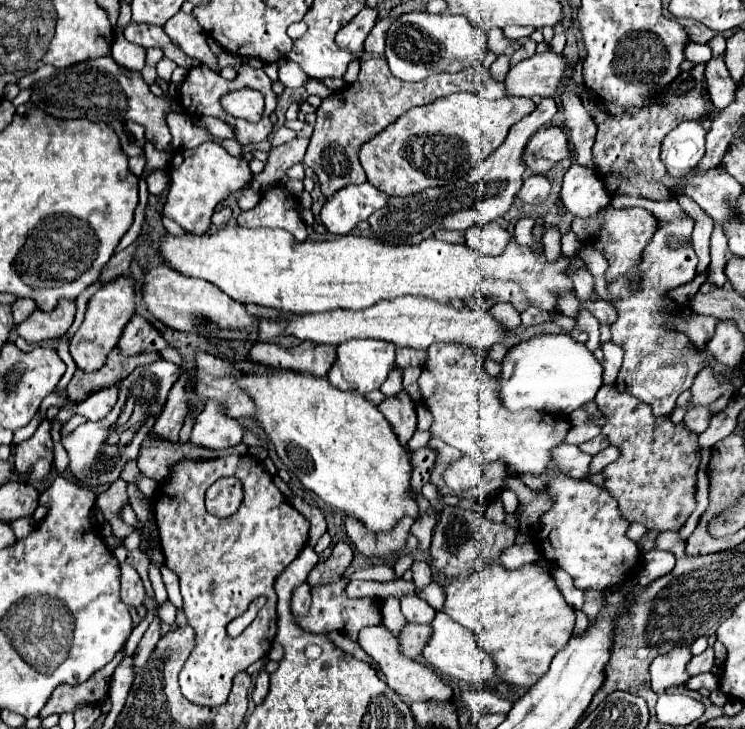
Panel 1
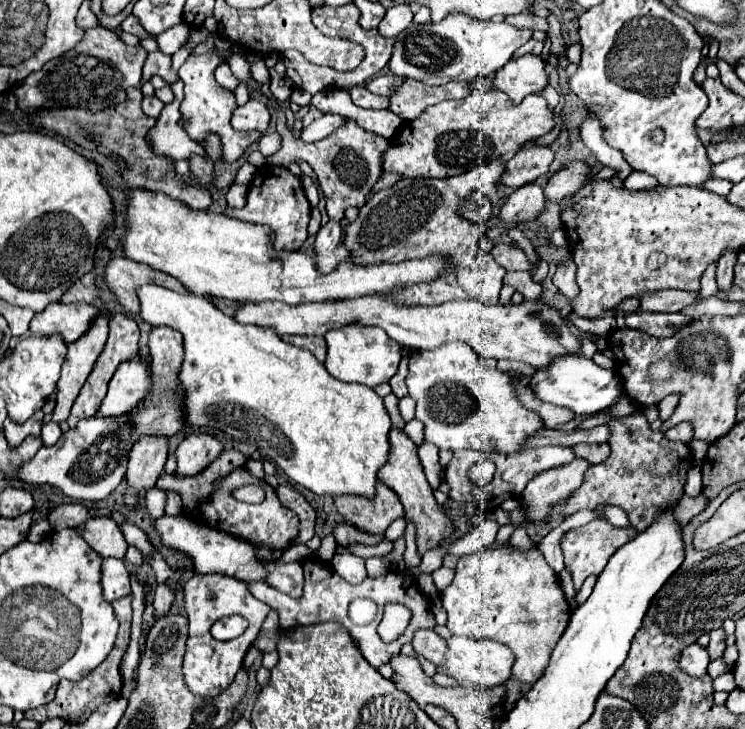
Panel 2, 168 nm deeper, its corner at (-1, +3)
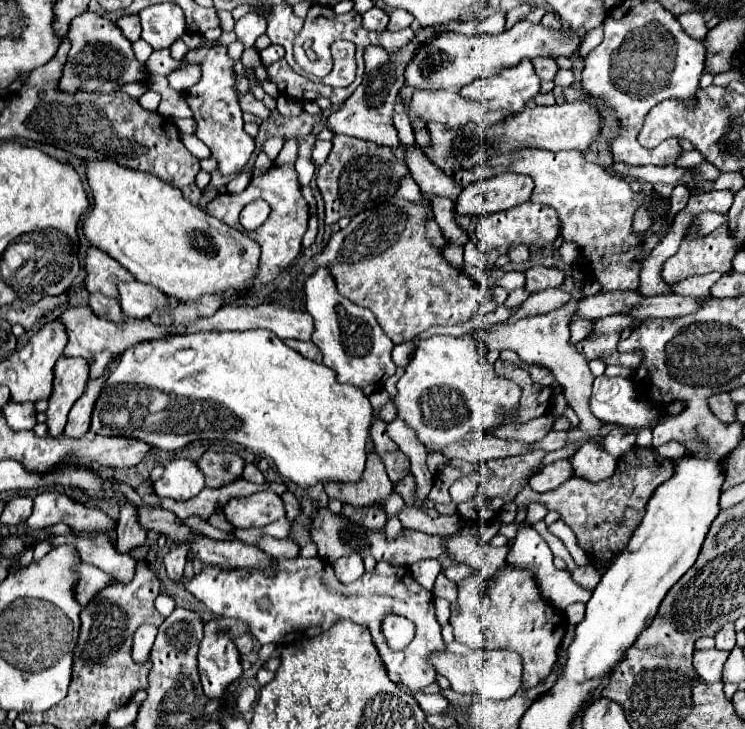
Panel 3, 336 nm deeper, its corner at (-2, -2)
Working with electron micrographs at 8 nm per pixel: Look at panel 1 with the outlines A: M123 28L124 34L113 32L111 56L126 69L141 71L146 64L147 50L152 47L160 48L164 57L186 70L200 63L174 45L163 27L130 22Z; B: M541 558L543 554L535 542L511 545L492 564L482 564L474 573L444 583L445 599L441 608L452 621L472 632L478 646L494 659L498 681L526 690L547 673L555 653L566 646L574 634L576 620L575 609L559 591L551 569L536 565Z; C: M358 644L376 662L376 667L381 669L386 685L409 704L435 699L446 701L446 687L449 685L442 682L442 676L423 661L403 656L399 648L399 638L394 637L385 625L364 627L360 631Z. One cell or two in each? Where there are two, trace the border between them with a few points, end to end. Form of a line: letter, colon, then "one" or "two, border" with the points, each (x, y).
A: two, border (123, 34), (126, 39), (147, 49)
B: two, border (498, 561), (510, 569), (522, 564), (535, 564)
C: one

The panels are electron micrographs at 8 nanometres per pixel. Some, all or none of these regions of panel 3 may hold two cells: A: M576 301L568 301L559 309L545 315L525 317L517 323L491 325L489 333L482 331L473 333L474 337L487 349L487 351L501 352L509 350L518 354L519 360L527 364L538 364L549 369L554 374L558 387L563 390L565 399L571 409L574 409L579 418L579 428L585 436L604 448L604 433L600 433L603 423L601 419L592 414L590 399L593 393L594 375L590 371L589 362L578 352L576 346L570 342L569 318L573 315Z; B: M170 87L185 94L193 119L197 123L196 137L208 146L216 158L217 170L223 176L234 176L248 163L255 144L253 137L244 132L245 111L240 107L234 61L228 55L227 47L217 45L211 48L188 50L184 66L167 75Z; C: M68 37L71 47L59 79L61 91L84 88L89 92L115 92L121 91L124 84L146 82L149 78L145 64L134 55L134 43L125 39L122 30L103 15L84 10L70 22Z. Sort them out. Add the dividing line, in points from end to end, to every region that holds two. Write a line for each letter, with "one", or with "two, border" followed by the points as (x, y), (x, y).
A: one
B: two, border (184, 65), (196, 63), (201, 70), (201, 76), (185, 94)
C: one

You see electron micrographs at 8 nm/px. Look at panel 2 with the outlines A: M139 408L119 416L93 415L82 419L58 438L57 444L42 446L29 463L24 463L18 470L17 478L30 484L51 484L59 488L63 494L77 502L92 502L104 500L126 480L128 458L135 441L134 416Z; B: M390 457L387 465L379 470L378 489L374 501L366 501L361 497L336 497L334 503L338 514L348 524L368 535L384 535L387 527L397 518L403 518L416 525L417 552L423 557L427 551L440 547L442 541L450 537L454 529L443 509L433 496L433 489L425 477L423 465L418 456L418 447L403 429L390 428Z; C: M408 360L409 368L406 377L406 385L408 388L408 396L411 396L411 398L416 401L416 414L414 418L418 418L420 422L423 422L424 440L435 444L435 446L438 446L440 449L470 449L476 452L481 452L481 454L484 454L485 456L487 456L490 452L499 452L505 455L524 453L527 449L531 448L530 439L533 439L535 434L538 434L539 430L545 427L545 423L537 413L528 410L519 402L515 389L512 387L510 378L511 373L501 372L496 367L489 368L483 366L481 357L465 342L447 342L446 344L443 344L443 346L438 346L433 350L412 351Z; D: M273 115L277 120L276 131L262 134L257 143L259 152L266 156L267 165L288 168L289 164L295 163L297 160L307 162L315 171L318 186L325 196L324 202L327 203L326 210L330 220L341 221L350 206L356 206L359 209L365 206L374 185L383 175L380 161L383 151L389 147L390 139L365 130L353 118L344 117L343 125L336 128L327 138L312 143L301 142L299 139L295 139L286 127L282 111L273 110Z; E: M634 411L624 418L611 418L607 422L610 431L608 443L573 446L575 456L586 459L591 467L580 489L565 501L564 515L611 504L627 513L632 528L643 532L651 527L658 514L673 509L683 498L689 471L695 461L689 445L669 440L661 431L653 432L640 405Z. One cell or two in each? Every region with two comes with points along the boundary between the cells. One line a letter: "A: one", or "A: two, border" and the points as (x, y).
A: one
B: two, border (379, 481), (386, 484), (396, 494), (404, 509), (404, 516)
C: one
D: two, border (277, 130), (281, 138), (280, 146), (266, 157)
E: two, border (608, 442), (609, 453), (606, 458), (599, 463), (591, 465)

